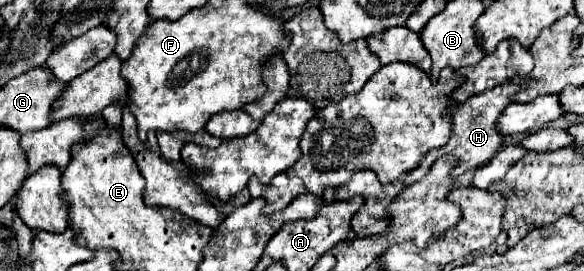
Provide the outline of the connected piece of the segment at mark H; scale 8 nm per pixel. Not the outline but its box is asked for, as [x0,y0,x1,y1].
[445,82,519,176]

